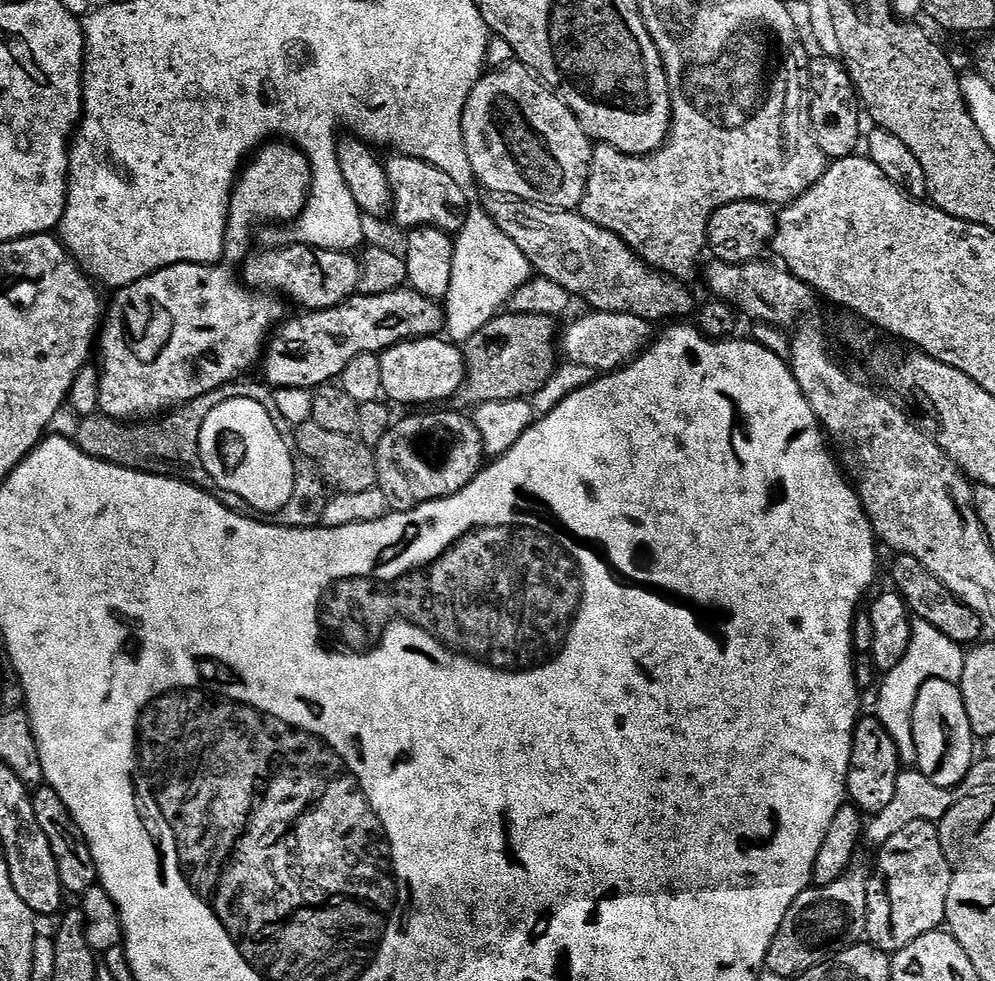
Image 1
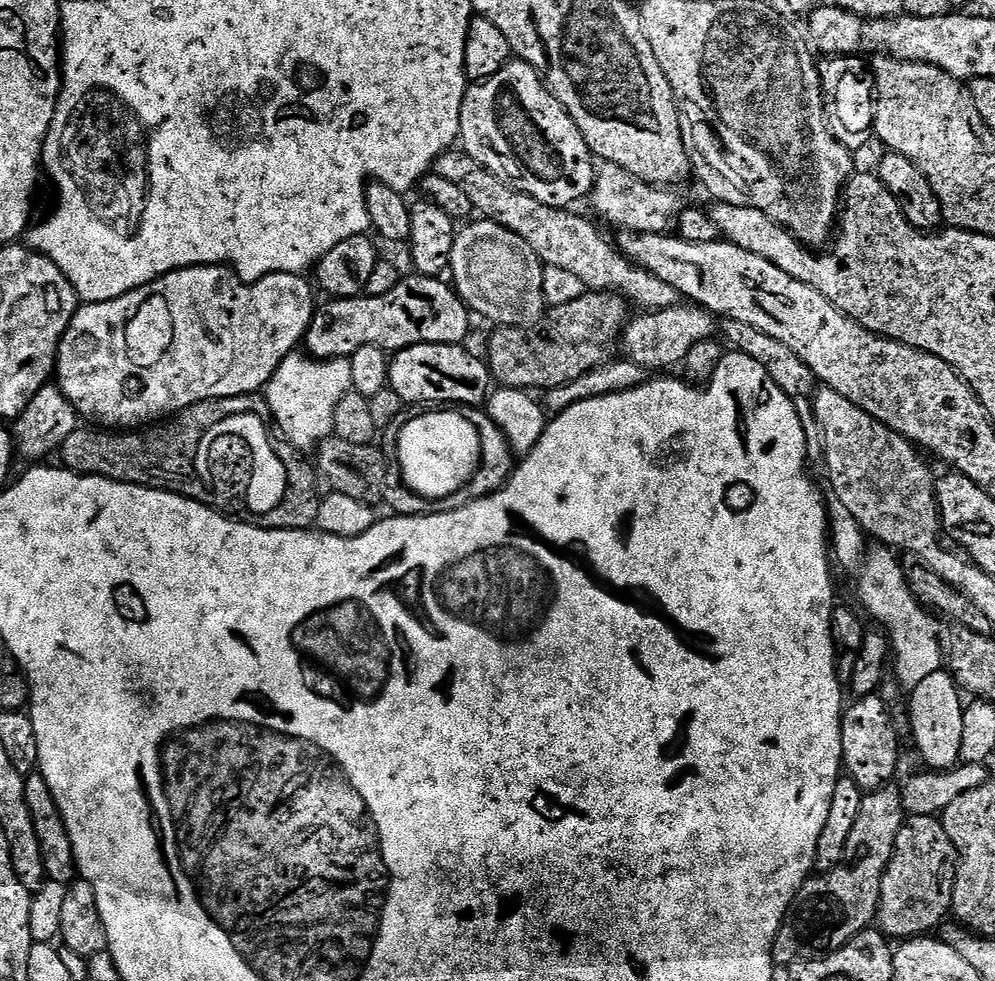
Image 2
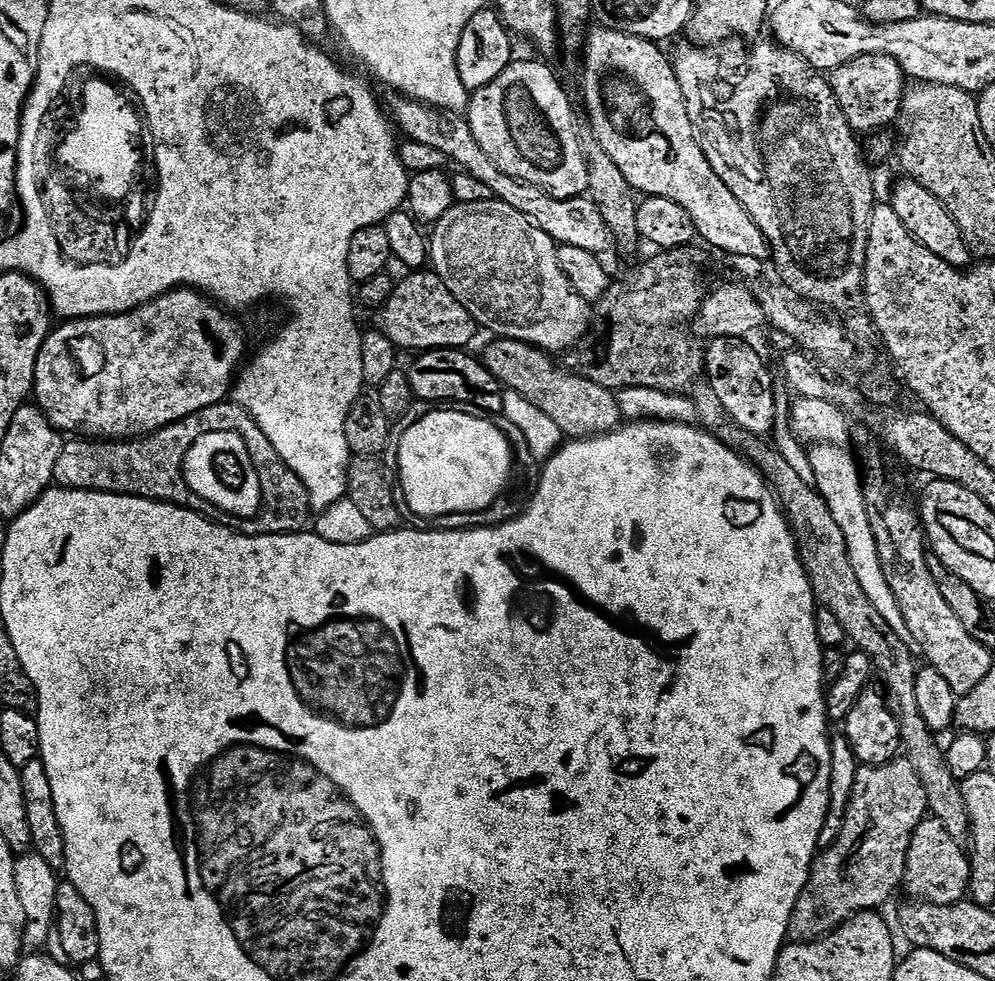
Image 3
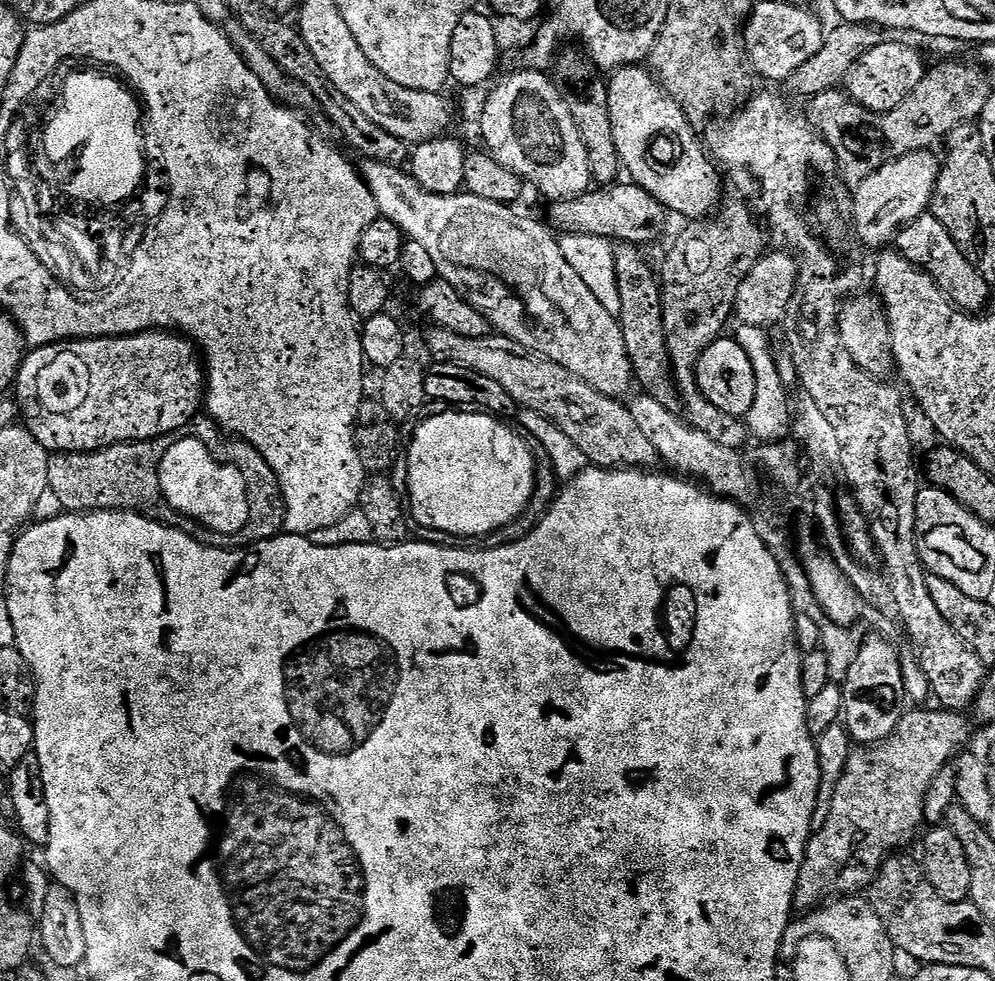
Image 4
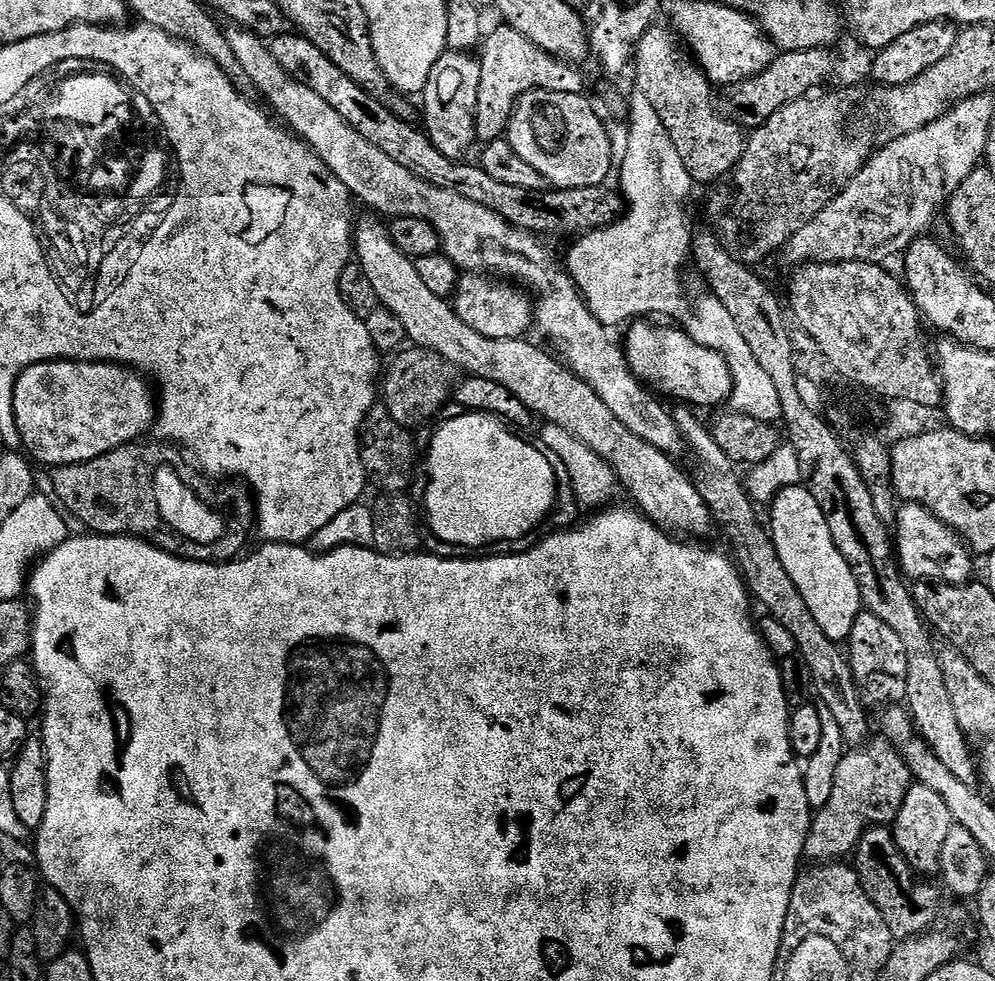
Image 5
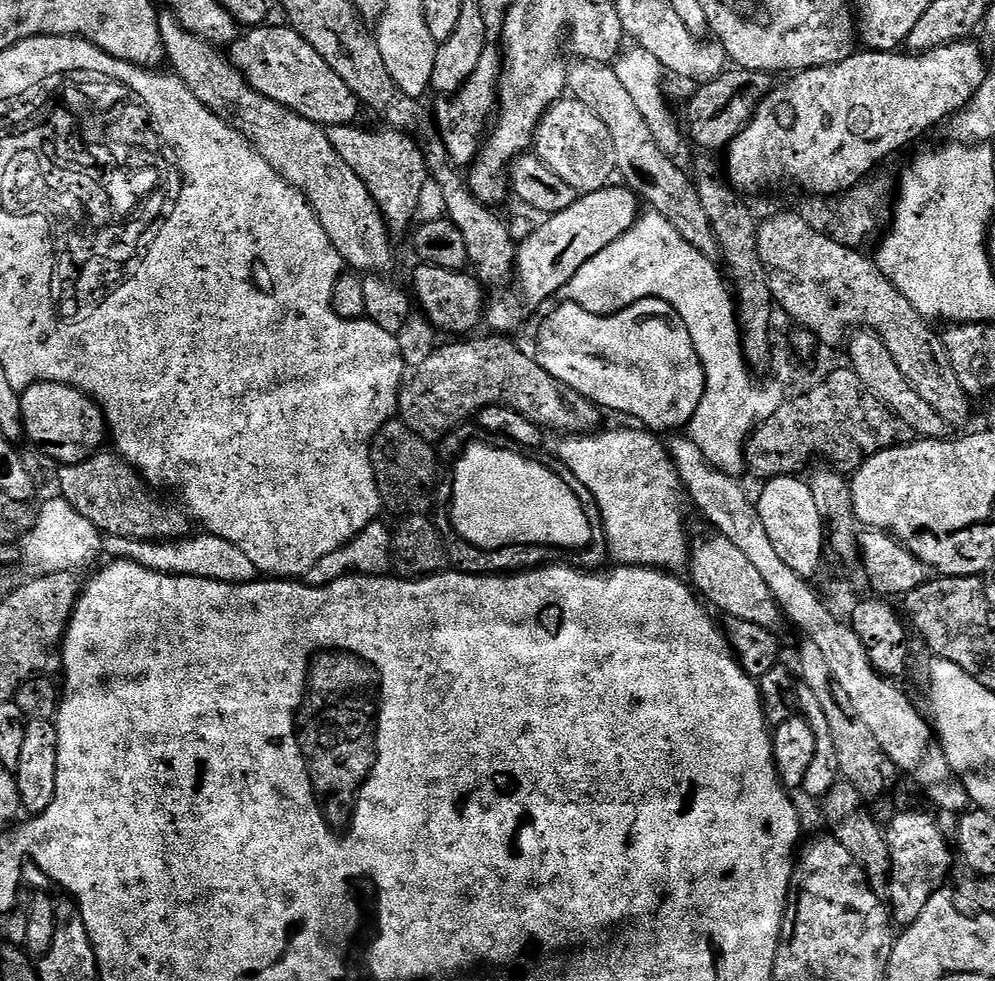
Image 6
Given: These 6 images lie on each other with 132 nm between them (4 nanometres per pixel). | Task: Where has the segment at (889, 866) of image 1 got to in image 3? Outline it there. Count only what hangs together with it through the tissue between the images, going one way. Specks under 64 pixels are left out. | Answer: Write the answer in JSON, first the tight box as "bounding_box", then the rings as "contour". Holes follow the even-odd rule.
{"bounding_box":[903,818,972,904],"contour":[[[925,818],[918,827],[912,831],[910,844],[906,850],[903,891],[908,891],[913,901],[926,904],[958,904],[969,895],[972,883],[972,863],[967,851],[962,849],[961,841],[950,838],[946,826],[942,822]]]}

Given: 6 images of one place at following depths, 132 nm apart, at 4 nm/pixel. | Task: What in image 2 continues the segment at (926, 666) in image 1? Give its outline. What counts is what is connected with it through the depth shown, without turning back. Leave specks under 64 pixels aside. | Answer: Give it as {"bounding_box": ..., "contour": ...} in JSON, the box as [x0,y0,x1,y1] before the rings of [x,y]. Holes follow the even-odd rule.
{"bounding_box":[858,546,946,690],"contour":[[[887,546],[869,547],[858,580],[860,600],[865,608],[863,611],[869,617],[872,615],[878,623],[885,624],[880,626],[886,629],[890,637],[894,660],[900,663],[900,687],[911,690],[921,685],[930,674],[943,669],[946,664],[946,644],[942,639],[942,628],[940,632],[939,626],[936,625],[937,617],[921,604],[910,590],[901,557]]]}

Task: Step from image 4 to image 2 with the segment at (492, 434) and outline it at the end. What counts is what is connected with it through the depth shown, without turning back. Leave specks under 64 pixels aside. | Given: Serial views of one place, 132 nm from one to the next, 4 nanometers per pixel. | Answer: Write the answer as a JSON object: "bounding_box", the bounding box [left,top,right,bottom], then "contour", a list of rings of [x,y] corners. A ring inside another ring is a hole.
{"bounding_box":[398,410,481,502],"contour":[[[430,410],[408,421],[398,436],[402,482],[425,500],[442,502],[461,491],[480,467],[481,438],[471,417],[456,410]]]}

